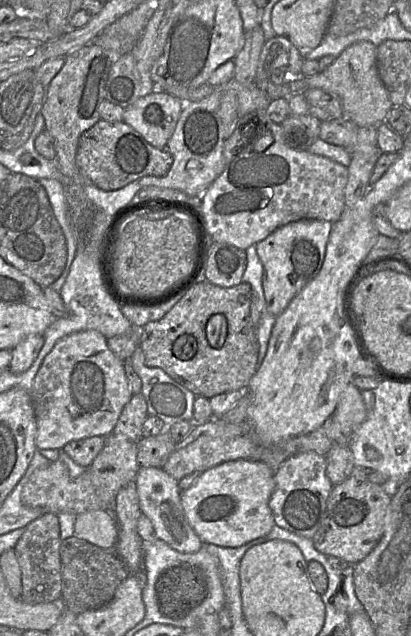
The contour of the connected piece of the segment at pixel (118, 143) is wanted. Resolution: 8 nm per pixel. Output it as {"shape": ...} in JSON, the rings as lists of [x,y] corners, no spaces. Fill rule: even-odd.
{"shape":[[[100,119],[80,137],[76,163],[83,177],[105,191],[115,191],[145,176],[165,176],[173,158],[167,149],[153,147],[125,121]]]}

